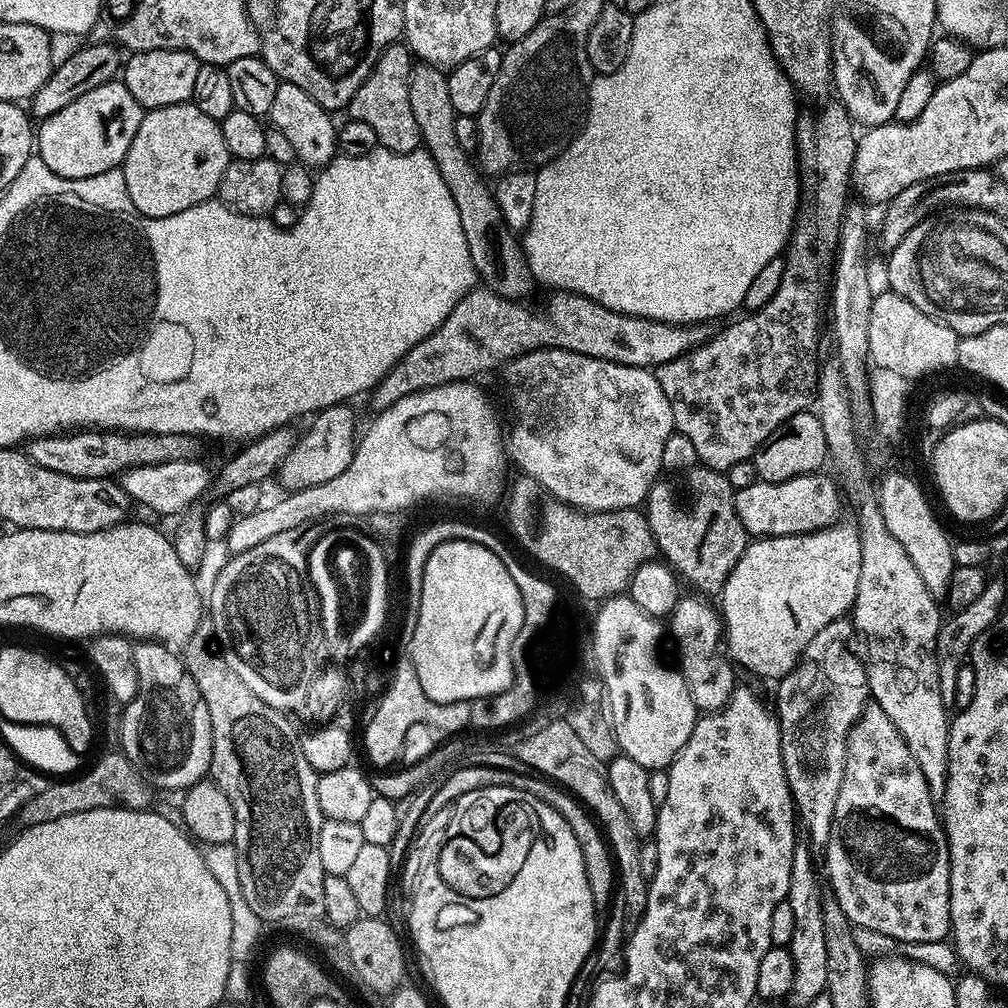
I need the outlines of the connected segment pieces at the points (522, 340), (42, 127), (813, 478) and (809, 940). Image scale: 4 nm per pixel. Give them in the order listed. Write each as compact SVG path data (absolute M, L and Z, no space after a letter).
M477 286L466 293L450 310L446 322L434 330L418 346L411 348L405 356L397 362L386 374L386 378L379 381L373 388L370 399L375 411L382 411L403 396L421 392L434 386L442 386L459 380L472 380L479 372L488 372L491 368L503 369L509 360L516 360L524 352L533 352L539 348L561 348L570 350L574 354L586 354L590 358L602 358L606 362L618 362L635 368L655 370L661 364L678 358L684 352L704 344L714 334L711 323L702 324L667 324L641 316L627 316L621 312L610 310L582 294L573 292L551 293L552 297L541 308L527 308L527 303L519 300L508 300L496 292L491 292L487 286Z
M114 79L102 86L94 86L94 90L86 90L86 94L74 98L70 106L62 106L58 114L39 121L34 148L54 174L71 180L90 178L123 165L144 113L145 109L141 108L134 94L126 90L123 82Z
M811 472L798 478L790 478L786 482L766 482L757 479L754 486L735 489L734 506L749 537L804 536L808 532L820 532L823 528L831 528L841 519L841 489L838 484L836 489L835 482L824 475Z
M804 842L797 843L796 853L792 859L790 890L786 903L794 910L794 938L786 947L794 958L794 986L790 1000L796 1004L812 1004L825 995L828 986L826 974L826 926L824 925L824 898L820 892L822 876L816 873L816 860L808 853Z

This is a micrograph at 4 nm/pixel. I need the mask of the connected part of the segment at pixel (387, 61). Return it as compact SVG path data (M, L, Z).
M404 42L391 44L362 82L354 98L346 109L347 115L358 122L367 122L378 134L380 147L390 152L414 152L421 147L418 122L414 122L414 113L410 111L410 74L414 57Z

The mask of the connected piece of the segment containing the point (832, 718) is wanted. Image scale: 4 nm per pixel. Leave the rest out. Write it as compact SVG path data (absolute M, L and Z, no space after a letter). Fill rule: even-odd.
M851 619L830 622L830 626L818 630L796 665L775 685L774 715L780 722L782 762L798 824L820 838L828 837L834 822L848 735L870 702L868 669L865 661L852 653L852 639L857 636Z

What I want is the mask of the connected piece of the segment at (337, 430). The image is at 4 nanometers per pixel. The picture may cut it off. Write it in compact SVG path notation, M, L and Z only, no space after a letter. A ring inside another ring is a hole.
M347 403L335 404L329 408L324 408L321 412L315 413L312 425L301 435L298 446L286 454L286 460L282 462L278 471L278 481L282 489L295 490L304 487L318 486L322 482L330 482L332 478L338 477L343 471L350 466L352 456L356 452L358 441L358 430L356 432L356 416L351 412Z

